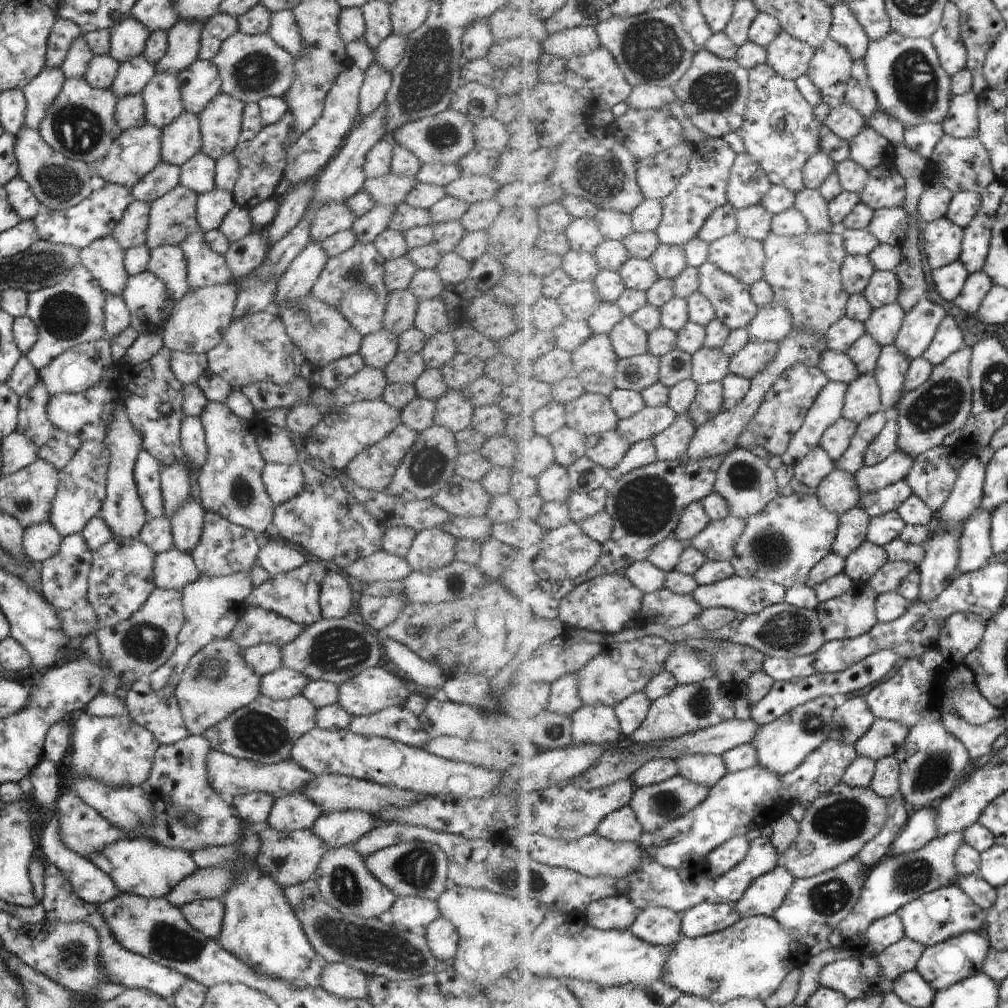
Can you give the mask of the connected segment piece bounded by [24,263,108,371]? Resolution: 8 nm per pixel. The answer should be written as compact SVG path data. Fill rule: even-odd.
M82 264L76 265L57 285L28 293L27 316L37 328L37 339L24 356L39 371L73 346L107 338L105 332L105 290Z

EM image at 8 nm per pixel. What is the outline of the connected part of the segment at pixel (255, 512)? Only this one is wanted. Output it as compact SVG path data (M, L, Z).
M209 402L199 416L205 430L207 459L199 470L201 505L218 513L235 525L252 532L269 532L273 528L276 505L272 502L262 482L262 469L266 464L259 451L261 432L256 421L245 421L236 416L226 403Z

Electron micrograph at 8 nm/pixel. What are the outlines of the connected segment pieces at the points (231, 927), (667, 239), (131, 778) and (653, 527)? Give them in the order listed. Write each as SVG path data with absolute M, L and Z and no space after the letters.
M249 863L236 877L233 887L223 896L225 906L221 931L216 940L222 948L238 957L244 964L262 975L276 977L294 984L295 989L320 987L320 977L325 965L321 956L312 948L293 908L287 903L282 886L273 877L261 871L257 863Z
M707 136L704 143L696 145L690 168L679 185L664 200L664 216L657 233L662 243L686 246L697 239L708 219L729 203L728 187L737 152L724 137Z
M84 710L75 714L72 718L70 752L66 757L66 762L61 767L64 787L70 784L68 775L72 777L92 777L94 780L101 781L105 785L112 787L139 787L151 775L151 770L156 763L156 752L160 746L154 735L145 727L142 727L131 717L111 716L93 717Z
M722 455L705 460L688 459L684 462L682 459L660 460L611 482L607 511L614 517L616 524L612 538L603 544L602 556L594 568L575 579L543 579L531 595L519 595L518 599L526 602L528 598L532 598L537 615L555 621L560 619L560 602L576 587L599 576L626 575L633 564L648 559L658 544L677 532L682 515L690 504L703 501L715 491L717 472L723 460Z

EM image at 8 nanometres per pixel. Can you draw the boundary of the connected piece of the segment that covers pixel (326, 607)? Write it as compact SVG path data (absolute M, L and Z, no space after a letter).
M330 572L319 584L319 605L324 619L341 619L352 608L352 591L344 576Z

